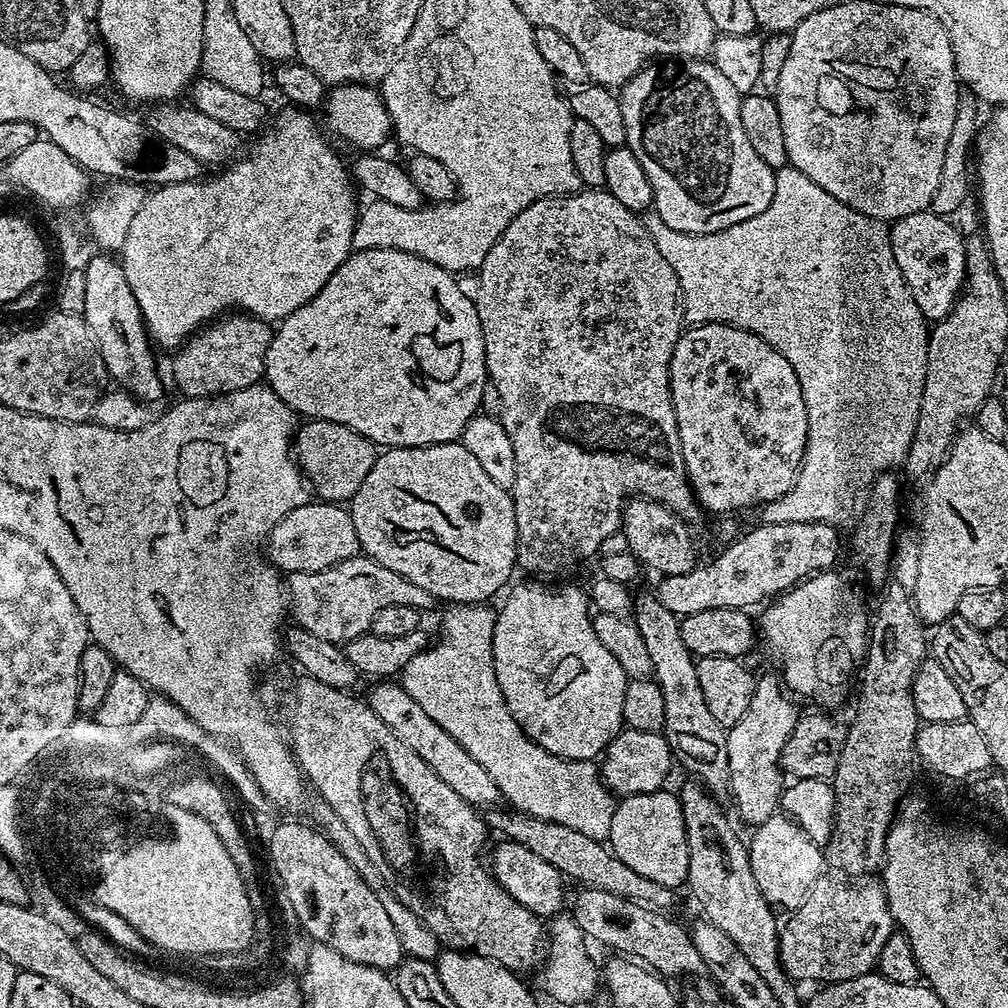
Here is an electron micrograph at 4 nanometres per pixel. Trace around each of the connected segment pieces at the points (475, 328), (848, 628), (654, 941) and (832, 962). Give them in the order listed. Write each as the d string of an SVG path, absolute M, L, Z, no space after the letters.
M397 246L397 248L360 248L360 249L358 249L358 248L359 248L359 247L357 247L357 248L356 248L356 249L355 249L355 250L352 250L352 251L349 251L349 253L348 253L348 256L347 256L347 258L345 258L345 259L344 259L344 261L343 261L343 262L342 262L342 266L338 266L338 270L334 270L334 274L330 274L330 278L329 278L329 279L328 279L328 281L327 281L327 282L326 282L326 286L322 286L322 290L318 290L318 294L314 294L314 298L310 298L310 302L306 302L306 306L298 306L298 310L294 310L294 314L290 314L290 315L289 315L289 316L288 316L288 317L287 317L287 318L285 318L285 319L284 319L284 320L281 320L281 321L279 321L279 324L278 324L278 327L277 327L277 328L276 328L276 329L275 329L275 331L273 331L273 334L272 334L272 341L271 341L271 342L270 342L270 346L269 346L269 347L268 347L268 349L267 349L267 350L266 350L266 366L265 366L265 367L264 367L264 380L265 380L265 381L266 381L266 383L267 383L267 385L268 385L268 387L269 387L269 388L272 388L272 389L273 389L273 390L274 390L274 394L278 394L278 398L282 398L282 402L286 402L286 403L287 403L287 404L288 404L288 405L289 405L289 406L291 406L291 407L292 407L292 411L293 411L293 412L295 412L295 413L297 413L297 414L299 414L299 415L300 415L300 416L301 416L301 417L304 417L304 418L311 418L311 419L314 419L314 420L329 420L329 421L330 421L330 422L338 422L338 423L339 423L339 424L341 424L341 425L342 425L342 426L346 426L346 427L347 427L347 428L349 428L349 429L350 429L350 430L354 430L354 431L355 431L355 432L357 432L357 433L358 433L358 434L362 434L362 435L363 435L363 436L364 436L364 437L366 437L366 439L368 439L368 440L370 440L370 441L372 441L372 443L373 443L373 444L375 444L375 445L377 445L377 446L379 446L379 447L380 447L380 448L381 448L381 449L384 449L384 450L387 450L387 449L390 449L390 448L417 448L417 447L418 447L418 446L430 446L430 445L431 445L431 444L450 444L450 443L453 443L453 441L455 441L455 440L456 440L456 439L457 439L457 437L459 437L459 435L460 435L460 433L461 433L461 432L463 432L463 431L464 431L464 427L465 427L465 426L467 426L467 425L468 425L468 423L469 423L469 422L470 422L470 421L471 421L471 420L472 420L472 418L473 418L473 416L475 416L475 415L477 415L477 413L479 413L479 412L480 412L480 411L481 411L481 408L480 408L480 399L482 399L482 398L483 398L483 396L484 396L484 388L485 388L485 392L486 392L486 385L487 385L487 384L488 384L488 383L489 383L489 379L488 379L488 367L487 367L487 366L486 366L486 365L485 365L485 364L484 364L484 339L483 339L483 338L482 338L482 326L481 326L481 325L480 325L480 323L479 323L479 322L478 322L478 310L477 310L477 309L476 309L476 302L475 302L475 299L473 299L473 297L472 297L472 296L471 296L471 295L469 295L469 293L468 293L468 296L467 296L467 294L466 294L466 293L464 293L464 292L463 292L463 290L462 290L462 289L460 289L460 284L459 284L459 282L458 282L458 281L456 281L456 280L459 280L459 279L457 279L457 277L456 277L456 276L455 276L455 275L453 275L453 273L451 273L451 272L447 272L447 271L446 271L446 270L442 270L442 266L434 266L434 262L426 262L426 258L422 258L422 257L421 257L421 256L419 256L419 255L418 255L418 254L414 254L414 253L413 253L413 252L409 252L409 251L408 251L408 249L407 249L407 248L405 248L405 247L403 247L403 246Z
M825 570L801 580L795 587L776 596L764 610L760 620L758 616L759 635L763 642L765 640L768 643L769 650L780 659L780 664L784 667L783 683L787 687L789 684L797 697L830 695L832 688L839 686L840 679L848 668L848 652L859 657L865 651L866 637L870 632L869 609L868 612L864 609L863 598L836 573L836 570Z
M581 887L576 897L571 897L570 915L572 921L584 931L589 941L597 940L600 944L612 948L613 953L635 958L664 978L672 976L696 976L705 971L702 958L692 942L686 928L667 920L663 911L648 908L633 900L610 894L598 888Z
M879 879L863 882L844 882L835 884L828 880L813 884L796 909L791 913L788 921L783 921L779 929L780 934L780 964L784 973L792 977L793 981L824 980L828 984L837 984L843 980L853 980L873 971L876 968L878 954L882 954L882 946L886 946L886 938L894 930L894 921L888 909L888 897L884 895L884 886Z

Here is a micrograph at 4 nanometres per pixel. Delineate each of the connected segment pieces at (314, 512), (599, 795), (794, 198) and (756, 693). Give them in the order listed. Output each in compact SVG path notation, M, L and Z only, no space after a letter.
M309 502L290 510L290 514L270 530L266 541L269 565L284 574L326 570L359 552L358 530L354 530L352 513L336 502Z
M484 604L449 609L440 624L440 641L417 653L404 667L402 683L406 694L486 766L486 774L494 778L499 788L552 788L558 823L586 834L586 838L607 841L614 796L602 779L601 769L590 760L563 760L542 750L520 729L502 698L492 657L496 612Z
M785 166L775 169L776 181L774 182L774 198L770 198L770 206L766 206L766 210L762 210L762 214L754 214L754 218L746 218L746 222L738 222L734 226L726 226L726 230L718 230L710 234L686 234L682 230L670 230L670 226L666 226L666 222L662 222L662 218L655 210L648 210L643 213L642 219L646 230L650 234L650 238L654 238L654 246L658 246L658 254L662 254L662 258L666 258L666 262L670 262L674 274L678 274L678 282L680 283L680 295L682 297L682 316L689 325L698 324L732 324L736 328L745 328L754 334L758 334L770 346L774 346L774 350L778 350L782 354L782 358L786 358L786 362L790 362L790 366L794 366L794 374L798 374L798 382L802 386L802 398L806 402L806 418L808 419L808 445L804 451L804 457L800 463L800 472L796 476L795 482L792 484L790 491L786 493L780 500L772 500L769 504L763 505L759 509L759 519L766 524L774 522L826 522L833 526L841 526L848 519L851 521L857 515L858 504L856 508L856 495L860 492L860 487L871 485L876 477L892 470L892 467L903 465L908 451L910 450L910 442L914 438L914 430L918 426L918 414L920 413L920 403L922 402L922 390L926 382L926 350L928 349L928 333L930 331L929 321L925 320L922 310L918 310L918 302L914 302L914 294L910 294L910 290L906 286L906 278L902 278L902 270L898 270L898 262L894 262L894 250L892 249L892 237L889 229L885 227L881 221L870 218L866 214L858 214L858 210L850 210L850 206L846 206L842 202L838 202L834 198L834 194L826 194L826 190L822 190L822 186L817 184L810 178L806 178L806 174L802 174L802 170Z
M764 676L753 683L750 706L746 706L746 714L742 714L736 725L726 732L730 797L736 803L737 814L749 826L761 824L766 818L777 815L780 794L786 787L786 776L780 767L780 754L786 738L790 738L794 730L798 711L792 705L793 697L780 693L782 684L777 677L776 680L772 676Z

